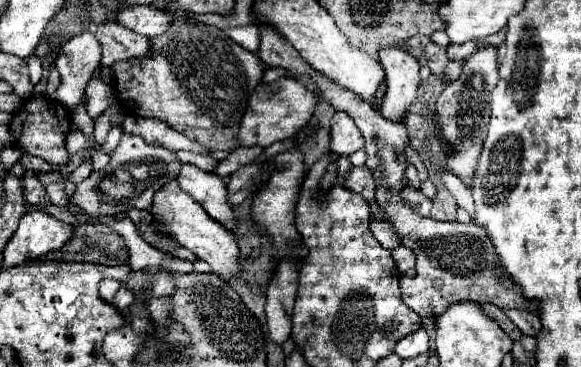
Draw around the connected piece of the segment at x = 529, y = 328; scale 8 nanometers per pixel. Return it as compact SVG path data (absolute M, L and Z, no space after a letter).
M503 310L505 314L522 330L522 334L524 336L538 336L540 334L540 330L542 330L542 322L540 322L540 318L526 311L519 310Z

